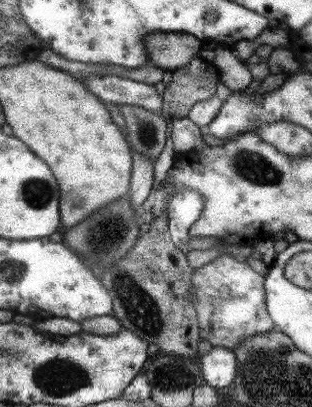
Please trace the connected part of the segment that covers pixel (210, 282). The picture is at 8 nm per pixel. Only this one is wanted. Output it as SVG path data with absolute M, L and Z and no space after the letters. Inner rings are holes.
M226 252L217 256L213 262L195 269L188 297L198 312L200 338L209 340L212 347L235 348L241 340L275 328L268 314L268 304L265 304L263 276L257 274L246 262L239 262L235 256Z

